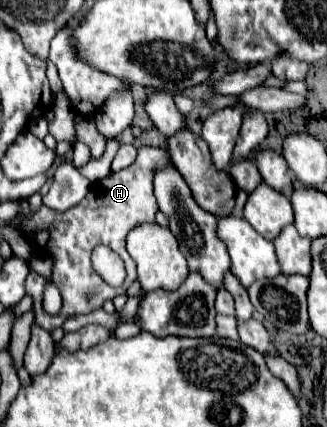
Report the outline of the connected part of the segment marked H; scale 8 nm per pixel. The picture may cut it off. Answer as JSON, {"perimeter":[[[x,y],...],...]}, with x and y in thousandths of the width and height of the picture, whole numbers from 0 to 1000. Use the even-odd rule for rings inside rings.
{"perimeter":[[[431,342],[419,356],[419,375],[364,403],[333,403],[315,422],[278,431],[272,454],[223,487],[199,496],[150,492],[144,482],[125,482],[119,492],[95,492],[95,478],[83,468],[58,468],[58,501],[64,515],[76,501],[89,515],[64,515],[64,539],[101,557],[113,581],[150,600],[162,600],[162,646],[156,656],[187,679],[190,719],[174,740],[150,740],[131,717],[131,674],[144,656],[113,642],[107,632],[89,632],[83,651],[83,689],[101,698],[101,731],[107,731],[107,759],[131,773],[162,778],[168,768],[187,768],[193,754],[223,735],[266,735],[278,726],[297,726],[315,717],[321,703],[346,703],[364,689],[382,689],[382,679],[413,660],[413,614],[401,609],[388,581],[382,581],[382,553],[407,529],[431,520],[474,520],[480,501],[480,468],[468,454],[468,403],[480,403],[480,389],[517,389],[511,356],[498,347],[474,342]],[[291,576],[333,576],[346,590],[358,590],[388,632],[388,651],[364,674],[333,670],[278,623],[278,585]]]}

